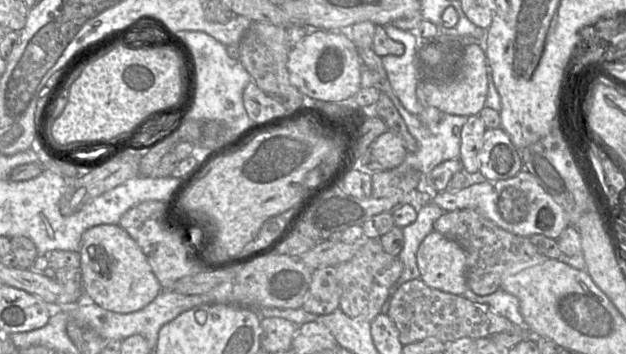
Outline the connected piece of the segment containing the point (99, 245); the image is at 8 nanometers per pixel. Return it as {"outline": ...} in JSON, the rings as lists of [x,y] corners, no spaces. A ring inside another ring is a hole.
{"outline":[[[119,224],[87,229],[81,236],[79,253],[84,296],[104,309],[117,313],[138,311],[162,290],[141,247]]]}

